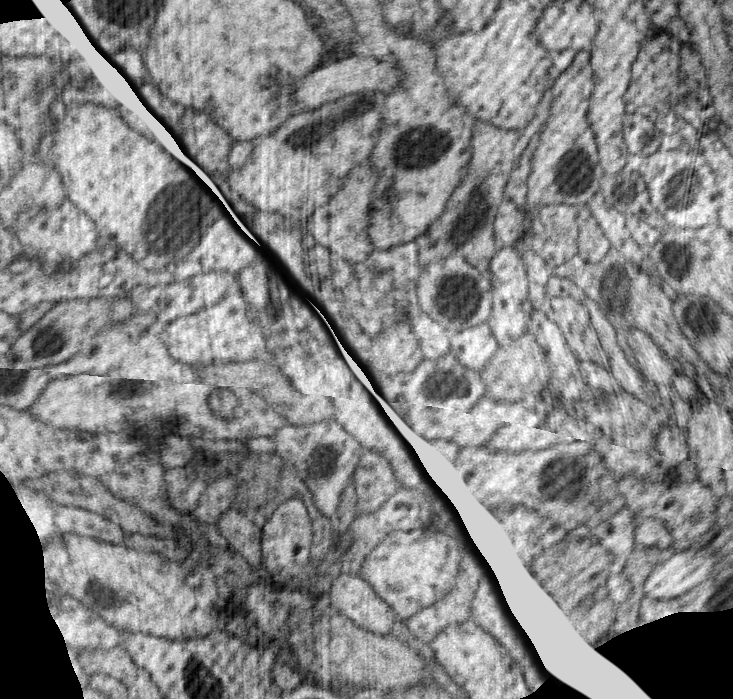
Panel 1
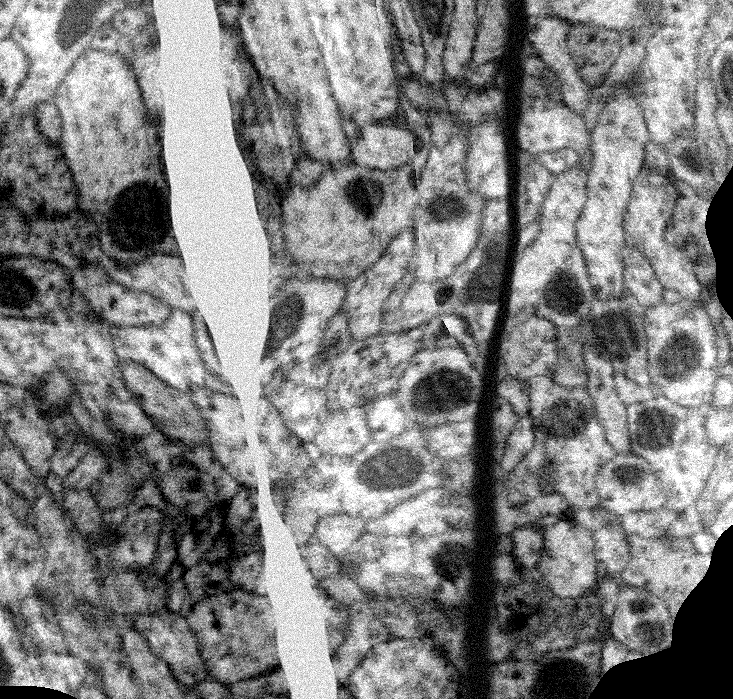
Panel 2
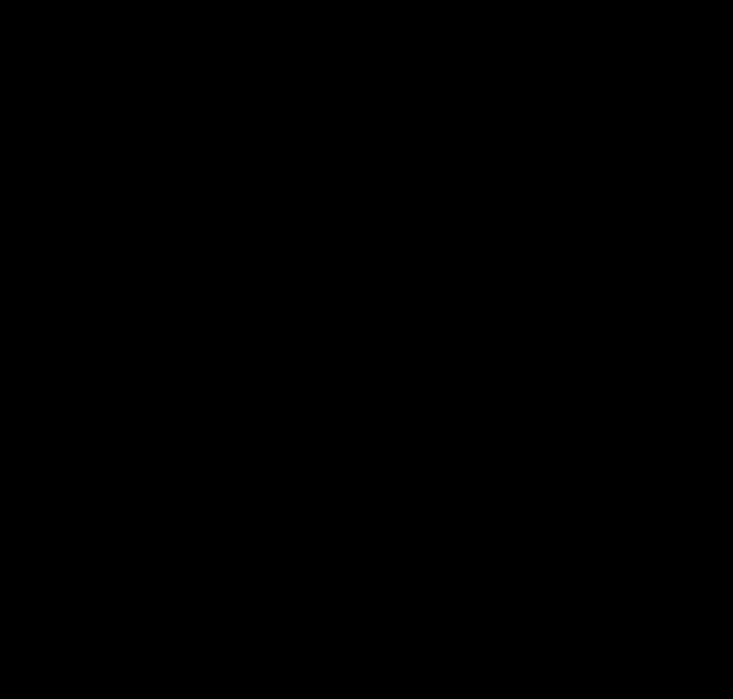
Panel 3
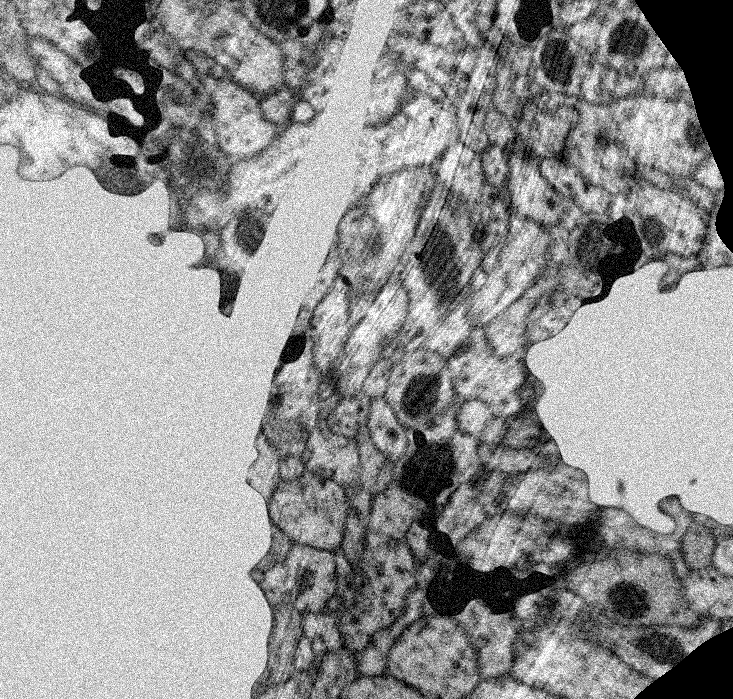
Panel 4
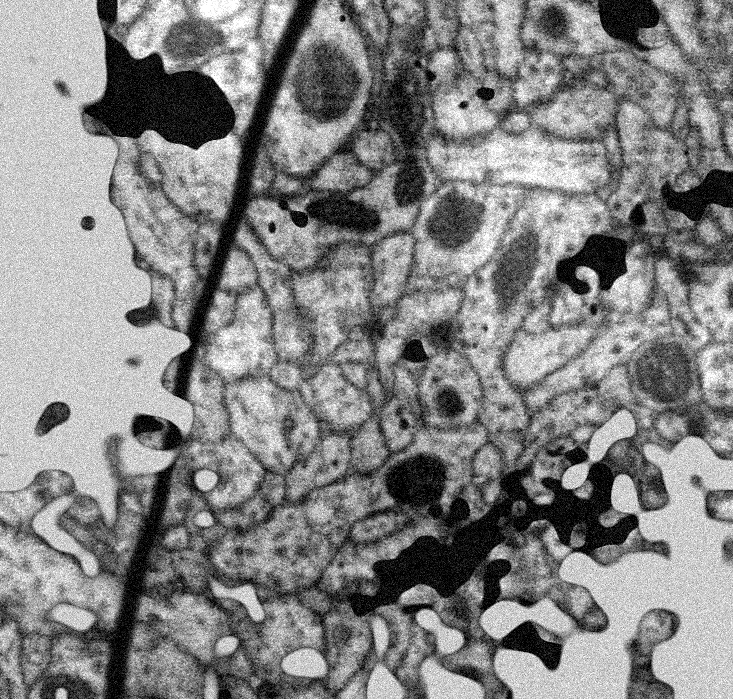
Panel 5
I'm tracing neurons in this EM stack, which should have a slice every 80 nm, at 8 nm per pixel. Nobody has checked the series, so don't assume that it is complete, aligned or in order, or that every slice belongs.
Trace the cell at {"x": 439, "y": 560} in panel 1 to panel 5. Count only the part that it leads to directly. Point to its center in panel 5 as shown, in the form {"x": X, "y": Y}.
{"x": 285, "y": 641}

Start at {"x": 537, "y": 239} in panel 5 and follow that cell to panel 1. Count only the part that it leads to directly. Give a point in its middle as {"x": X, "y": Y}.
{"x": 468, "y": 223}

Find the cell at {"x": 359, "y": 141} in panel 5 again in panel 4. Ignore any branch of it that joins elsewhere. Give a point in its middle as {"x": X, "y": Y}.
{"x": 427, "y": 128}

